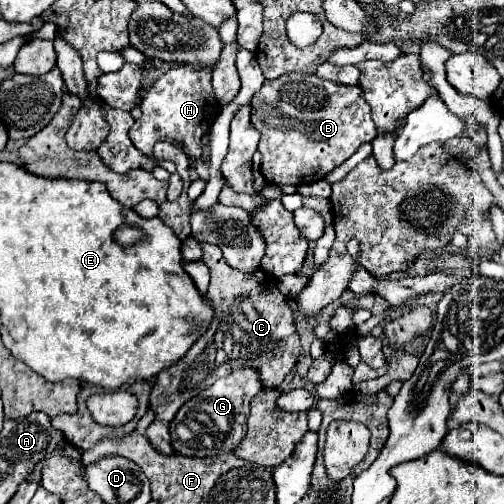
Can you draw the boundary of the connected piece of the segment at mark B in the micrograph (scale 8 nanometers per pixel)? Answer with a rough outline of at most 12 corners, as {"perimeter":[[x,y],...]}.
{"perimeter":[[316,74],[252,98],[262,174],[322,180],[376,138],[358,86]]}

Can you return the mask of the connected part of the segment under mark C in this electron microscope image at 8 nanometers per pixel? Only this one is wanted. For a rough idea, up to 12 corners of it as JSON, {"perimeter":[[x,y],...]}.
{"perimeter":[[204,242],[210,328],[152,382],[170,422],[218,378],[256,368],[276,388],[302,354],[276,278]]}

